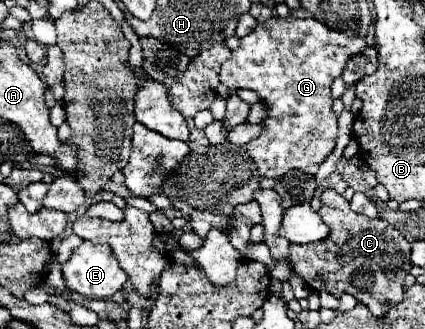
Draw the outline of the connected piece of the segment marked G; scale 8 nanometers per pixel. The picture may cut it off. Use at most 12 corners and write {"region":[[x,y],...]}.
{"region":[[272,17],[220,83],[270,109],[262,177],[316,175],[338,135],[330,85],[362,37]]}

